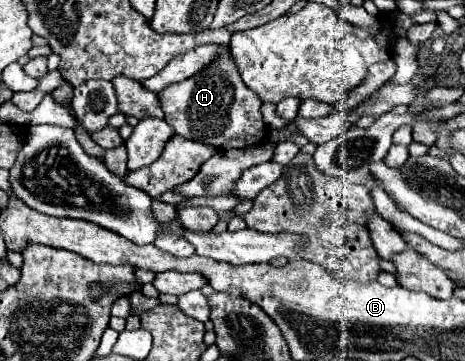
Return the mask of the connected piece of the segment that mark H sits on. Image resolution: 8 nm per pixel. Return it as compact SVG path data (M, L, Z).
M231 55L215 59L195 77L189 77L177 85L169 85L169 89L163 89L159 93L159 99L165 111L165 121L169 121L175 133L185 139L199 141L219 151L225 151L235 147L243 149L249 145L257 145L265 137L261 101L253 91L245 89Z

